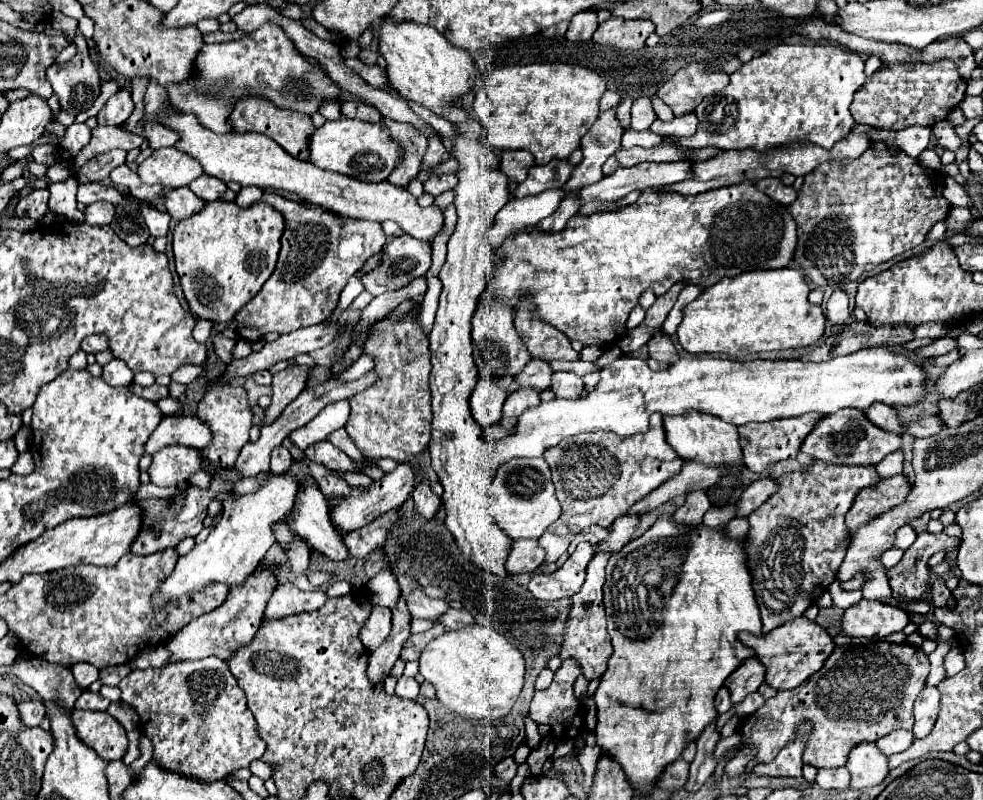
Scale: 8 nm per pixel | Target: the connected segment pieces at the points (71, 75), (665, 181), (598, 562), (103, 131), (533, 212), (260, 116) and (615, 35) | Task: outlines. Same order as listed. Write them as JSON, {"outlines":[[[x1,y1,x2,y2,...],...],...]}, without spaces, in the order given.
{"outlines":[[[77,28,73,38,77,54,65,64,53,64,47,68,47,80,59,96,61,108,69,114,79,114,93,106,99,96,99,72,93,64,87,48,87,40]],[[641,162,639,166,631,168,617,168,611,176,605,176,603,180,587,186,583,190,583,204,593,200,619,200,627,196,631,190,645,190,655,186,669,186,675,182,683,182,693,176,693,164,683,162,667,162,667,164,655,164,655,162]],[[599,552,587,566,587,578,583,588,571,596,571,610,567,616,567,626,563,632,563,644,561,644,561,660,575,658,581,668,583,676,587,680,599,678,607,670,607,662,611,658,611,640,605,626,605,606,603,606,603,582,605,582,605,566,609,562,609,554]],[[97,126,91,130,91,142,79,150,79,154,73,156,73,168,75,168,75,174,87,164,91,162,97,154,103,154,103,152,109,152,109,150,133,150,133,148,139,148,143,142,141,136,137,134,131,134,131,132,125,132,123,128,111,128,111,126]],[[545,190,535,196,523,196,523,198,511,198,495,216,495,222,491,226,491,248,499,248,501,242,525,226,535,226,543,218,551,216,557,206,559,198,563,198,563,190]],[[243,96,235,104,235,108,231,110,227,120,233,126,233,130,267,134,271,140,279,142,279,146,283,146,283,150,287,150,289,154,295,154,295,158,307,160,307,138,311,136,311,130,315,130,313,122,311,122,311,118,307,114,301,114,301,112,295,112,295,110,277,108,271,100,261,98,261,96]],[[609,18,601,22,593,34,593,40,601,46,613,48,643,48,647,36,655,30,655,24,649,20,625,20]]]}

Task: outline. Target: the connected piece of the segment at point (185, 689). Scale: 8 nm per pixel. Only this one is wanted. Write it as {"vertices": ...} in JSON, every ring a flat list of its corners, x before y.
{"vertices":[[209,656,203,660,171,662,161,668,133,670,119,682,121,700,133,706,141,716,141,732,153,742,153,760,167,770,175,770,199,780,223,780,229,772,249,766,265,752,265,740,259,736,255,718,247,708,245,694,231,674,227,662]]}

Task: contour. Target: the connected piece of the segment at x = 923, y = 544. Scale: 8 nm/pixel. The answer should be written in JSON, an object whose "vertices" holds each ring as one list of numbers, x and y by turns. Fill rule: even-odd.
{"vertices":[[921,532,911,548,905,550,901,562,887,570,891,590,907,600,919,600,925,594,931,578,927,560,938,551,947,553,958,550,960,543,960,539,950,537,944,532]]}

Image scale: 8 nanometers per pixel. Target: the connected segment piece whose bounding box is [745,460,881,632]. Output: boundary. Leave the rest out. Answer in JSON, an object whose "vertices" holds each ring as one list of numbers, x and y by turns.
{"vertices":[[813,460,803,472,787,472,775,478,777,492,749,516,749,534,745,542,747,568,753,578,753,592,761,610,763,632,771,632,773,628,799,618,837,578,837,570,849,546,845,514,861,490,877,486,879,482,881,476,875,466,835,466,821,460]]}

